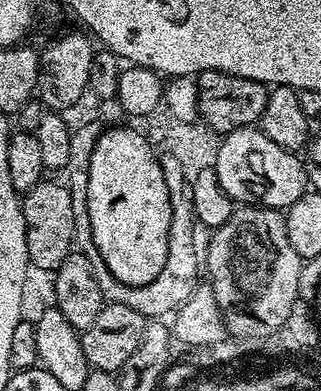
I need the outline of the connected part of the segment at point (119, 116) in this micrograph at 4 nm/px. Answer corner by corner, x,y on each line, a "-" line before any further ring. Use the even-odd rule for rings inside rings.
93,58
92,80
86,82
82,95
82,98
86,100
86,121
83,126
96,129
94,143
90,145
92,154
98,148
98,142
104,141
104,136
108,133
136,133
136,137
140,137
140,141
144,141
144,145
148,145
148,153
155,153
156,157
168,160
174,164
175,172
184,177
184,169
188,169
188,165
192,165
192,153
176,153
176,149
172,149
172,141
180,141
180,137
184,137
184,141
188,141
188,129
192,129
192,133
204,133
204,137
212,137
212,141
221,141
221,137
231,133
229,129
218,129
212,125
212,122
208,121
208,117
205,117
201,104
204,76
213,73
214,68
186,67
182,71
174,71
171,68
148,67
144,61
131,62
120,58
105,58
-
130,72
150,73
156,81
159,81
160,91
155,105
144,112
135,113
135,110
130,110
124,105
120,84
125,74
-
179,80
188,80
189,85
192,85
193,93
195,93
195,105
193,106
193,114
190,116
179,115
175,113
175,109
172,109
170,91
172,85
177,84
-
176,133
180,133
180,137
176,137

